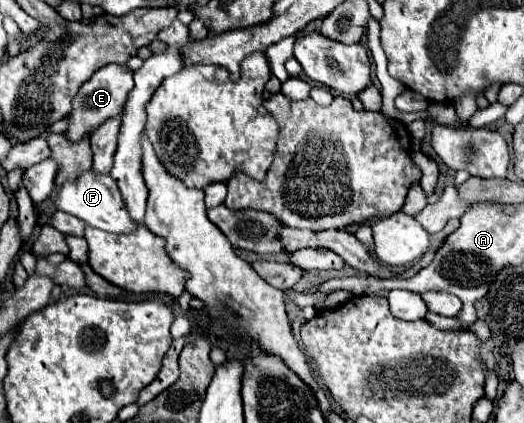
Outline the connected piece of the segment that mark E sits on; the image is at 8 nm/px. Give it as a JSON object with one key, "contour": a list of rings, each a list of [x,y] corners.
{"contour":[[[105,65],[103,69],[95,71],[95,75],[85,81],[77,95],[73,97],[73,103],[71,103],[71,113],[67,115],[69,119],[69,125],[65,129],[65,135],[69,141],[81,141],[85,137],[91,137],[91,133],[95,129],[99,129],[99,125],[103,125],[107,119],[113,119],[121,113],[123,105],[125,105],[125,99],[131,91],[131,85],[133,85],[133,73],[125,69],[125,65]]]}

